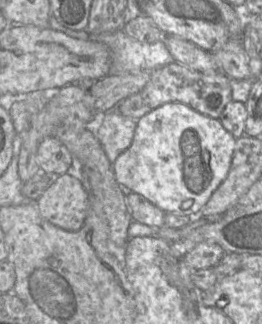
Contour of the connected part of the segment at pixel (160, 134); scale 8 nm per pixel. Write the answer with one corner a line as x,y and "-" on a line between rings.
180,102
165,103
153,109
152,111
148,112
147,114
145,114
144,116
138,119
131,145
129,146
128,149
122,152
113,163
115,179
119,183
120,186
125,186
131,192
135,192
137,194
142,195
149,202
157,206
159,209
161,209
165,213
190,216
192,214
195,214
201,211
201,209
209,200
212,193
226,178
231,166
235,143
236,143
236,138
222,126
219,119
214,119
206,115
203,115
195,111
191,107

